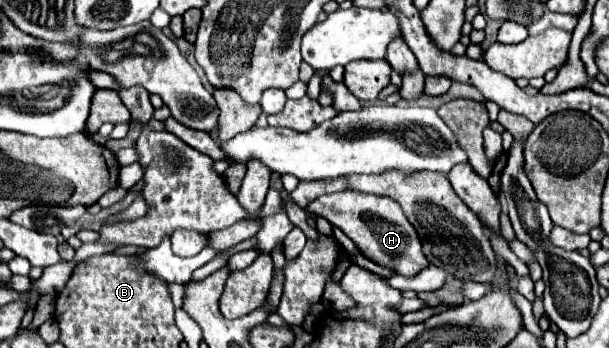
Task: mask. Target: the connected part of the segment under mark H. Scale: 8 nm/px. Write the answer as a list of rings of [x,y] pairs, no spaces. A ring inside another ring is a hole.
[[[345,190],[315,198],[305,206],[305,212],[309,216],[327,218],[333,226],[339,226],[355,242],[361,254],[383,266],[393,268],[397,274],[413,276],[423,268],[427,268],[427,258],[421,252],[421,242],[417,238],[417,232],[413,230],[403,210],[397,206],[397,202],[391,202],[391,198]]]

